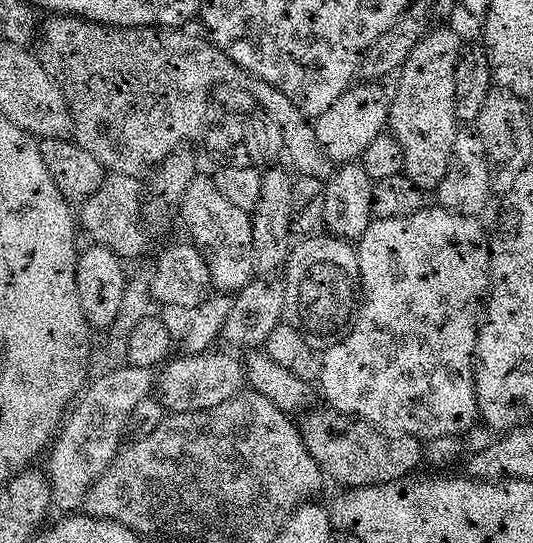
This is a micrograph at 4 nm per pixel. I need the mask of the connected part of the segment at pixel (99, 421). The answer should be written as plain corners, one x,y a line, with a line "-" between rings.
111,368
104,376
93,380
82,389
81,395
66,413
46,453
48,456
45,471
51,487
51,503
55,508
59,507
63,514
82,509
87,491
119,453
137,402
153,392
153,372
150,368

